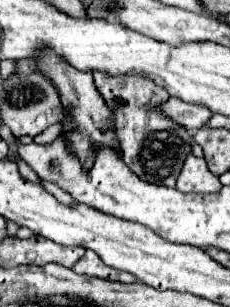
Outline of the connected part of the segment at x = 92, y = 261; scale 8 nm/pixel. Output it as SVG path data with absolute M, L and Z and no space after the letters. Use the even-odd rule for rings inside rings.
M86 250L84 258L78 260L72 270L76 274L88 274L88 276L96 276L96 278L104 278L104 280L118 280L118 282L136 282L136 278L132 274L126 274L126 272L118 272L118 270L112 270L108 268L100 256L96 256L96 252L92 250Z

